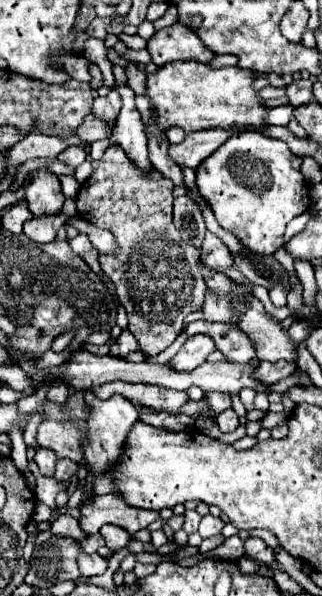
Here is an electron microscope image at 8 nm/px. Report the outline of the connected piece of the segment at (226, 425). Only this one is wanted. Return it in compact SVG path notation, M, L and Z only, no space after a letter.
M225 409L223 413L219 413L215 421L217 421L217 425L219 425L219 429L223 433L231 433L231 431L235 431L239 427L239 417L237 417L237 413L233 409Z

